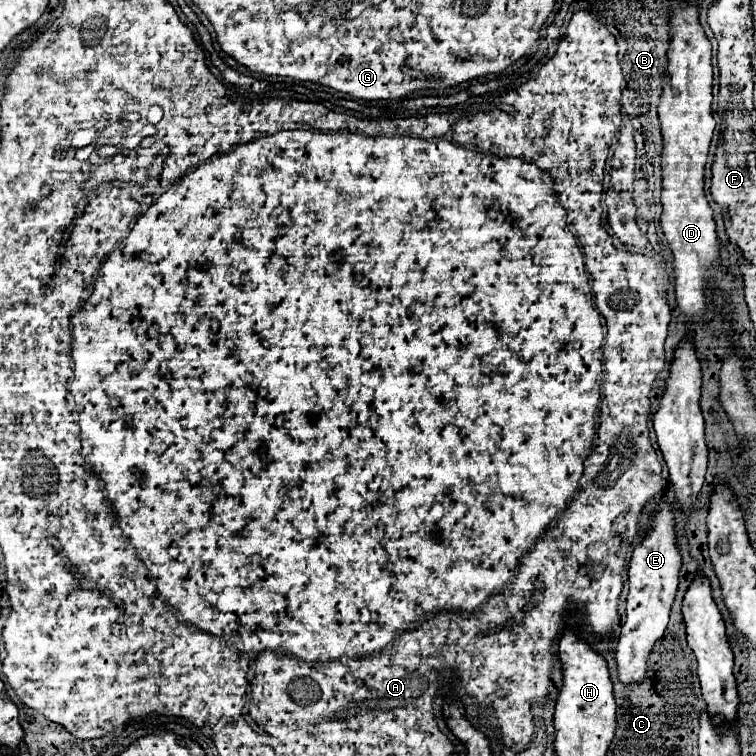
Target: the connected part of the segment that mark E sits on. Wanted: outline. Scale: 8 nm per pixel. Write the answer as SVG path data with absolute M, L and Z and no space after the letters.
M661 506L659 514L653 520L653 528L649 530L647 538L633 550L633 558L629 564L629 596L627 596L627 620L623 624L619 642L617 642L617 672L619 682L623 686L639 684L647 676L647 660L657 644L663 638L669 610L675 598L675 588L679 586L679 568L681 568L681 554L675 542L675 522L673 512L669 506Z

